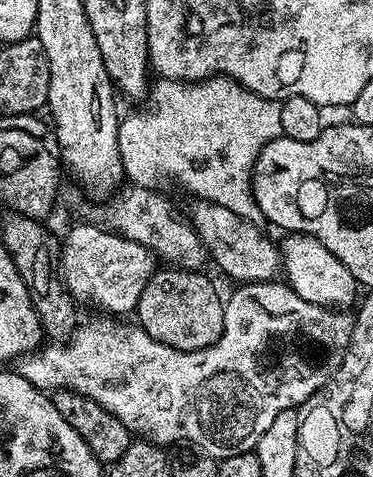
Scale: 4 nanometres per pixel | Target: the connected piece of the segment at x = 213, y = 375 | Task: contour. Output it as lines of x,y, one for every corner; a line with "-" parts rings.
283,281
244,283
234,289
236,291
231,296
226,296
223,304
225,325
221,337
216,343
210,343
208,347
202,347
196,351
182,351
181,349
173,349
164,343
158,343
156,339
151,339
149,333
145,333
143,328
138,325
130,327
127,323
87,323
84,327
83,324
76,326
70,339
48,342
42,349
36,349
30,355
23,356
22,359
18,360
17,370
20,375
25,377
25,381
32,383
41,392
54,393
60,389
76,391
93,401
97,401
97,405
112,411
117,417
117,421
121,421
121,425
130,429
132,436
149,439
152,443
160,445
179,443
184,435
193,446
203,450
200,452
204,456
216,461
228,459
237,453
254,451
255,446
261,441
261,433
265,433
265,429
269,429
269,425
273,425
277,413
302,408
307,400
312,399
315,394
322,392
328,386
329,380
327,378
334,373
335,367
337,371
337,368
342,364
343,352
351,343
353,319
350,314
347,315
342,310
313,305
309,301
297,297
297,293
291,286

